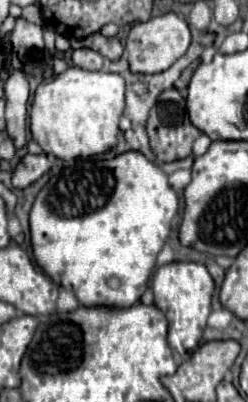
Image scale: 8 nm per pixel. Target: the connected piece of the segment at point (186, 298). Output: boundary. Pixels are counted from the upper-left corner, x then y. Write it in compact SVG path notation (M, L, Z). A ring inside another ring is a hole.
M171 262L159 266L153 274L153 294L155 306L169 320L169 346L181 352L183 356L191 354L207 326L207 318L211 314L211 294L213 294L213 278L207 268L199 262Z

